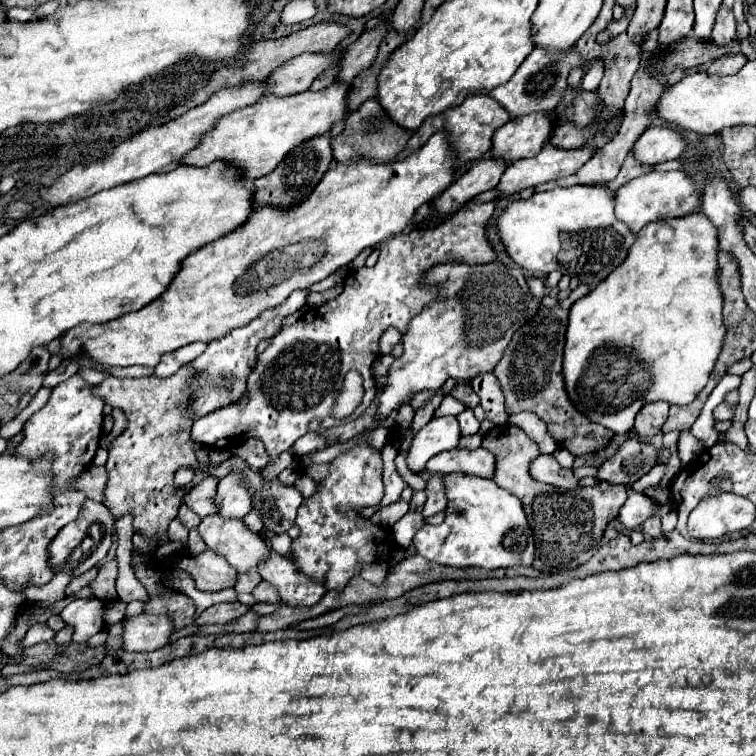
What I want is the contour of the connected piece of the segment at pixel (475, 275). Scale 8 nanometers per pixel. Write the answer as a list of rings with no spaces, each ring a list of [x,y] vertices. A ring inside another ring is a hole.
[[[502,262],[480,266],[444,264],[426,272],[426,284],[438,284],[440,298],[422,314],[414,316],[408,332],[402,336],[404,354],[392,364],[388,382],[380,394],[378,414],[386,418],[404,404],[412,392],[440,390],[448,378],[474,380],[478,374],[492,372],[500,362],[512,334],[540,308],[520,268],[508,268]]]

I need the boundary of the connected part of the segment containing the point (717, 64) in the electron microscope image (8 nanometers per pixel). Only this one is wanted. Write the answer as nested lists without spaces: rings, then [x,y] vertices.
[[[732,54],[732,56],[720,56],[714,62],[710,62],[706,66],[708,74],[724,74],[724,76],[732,76],[736,74],[744,64],[746,64],[746,56],[744,54]]]

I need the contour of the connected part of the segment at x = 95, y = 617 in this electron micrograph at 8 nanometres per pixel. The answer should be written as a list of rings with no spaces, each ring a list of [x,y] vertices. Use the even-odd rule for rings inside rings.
[[[84,598],[70,602],[59,614],[66,625],[74,628],[74,642],[88,642],[90,636],[104,630],[104,610],[106,604],[100,598]]]

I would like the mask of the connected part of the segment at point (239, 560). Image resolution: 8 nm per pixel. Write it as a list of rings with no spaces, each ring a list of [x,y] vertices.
[[[212,514],[200,522],[198,530],[206,546],[222,554],[238,572],[258,566],[258,562],[262,562],[270,552],[266,542],[258,540],[256,534],[236,518],[224,520],[220,514]]]

